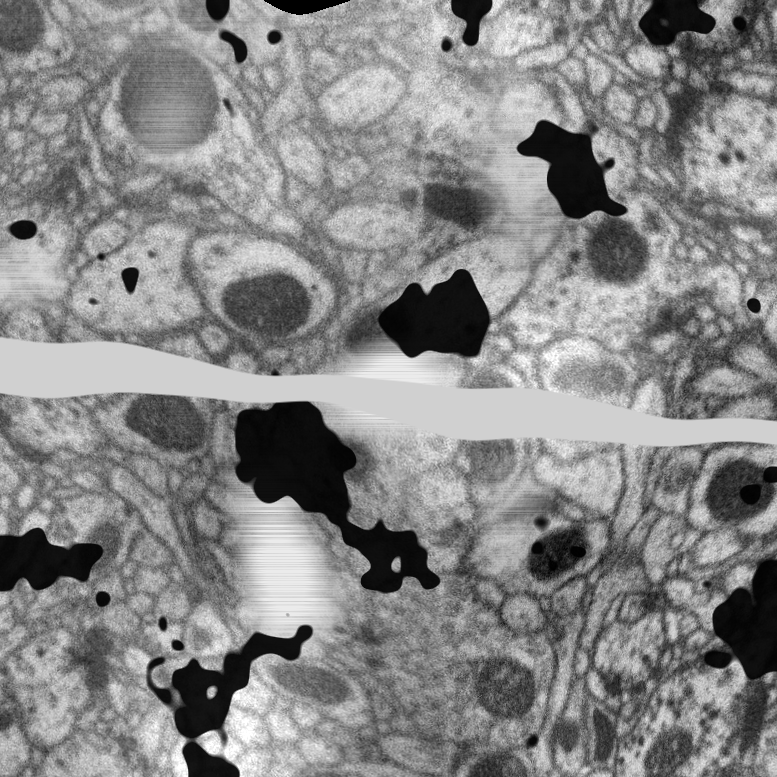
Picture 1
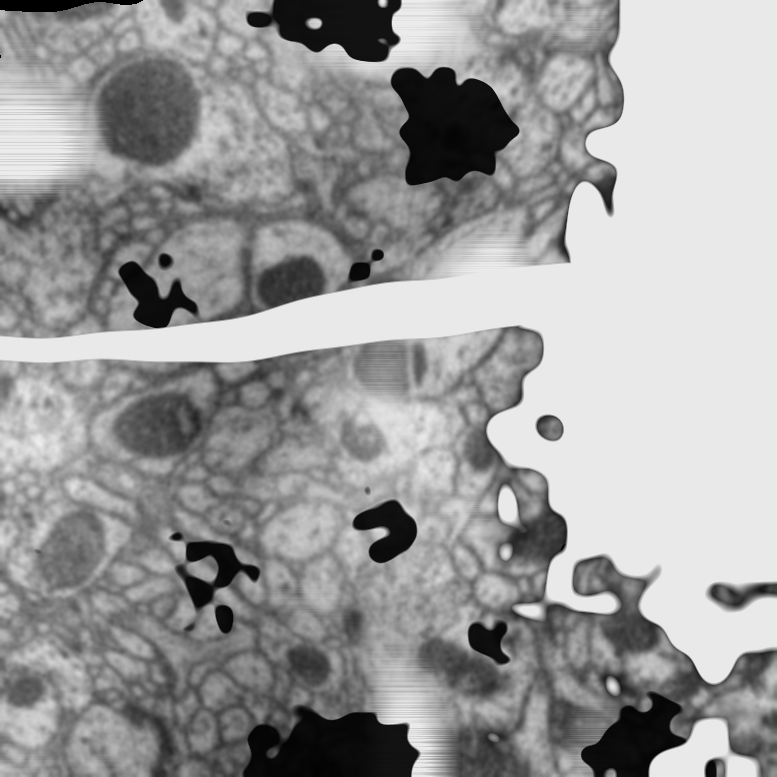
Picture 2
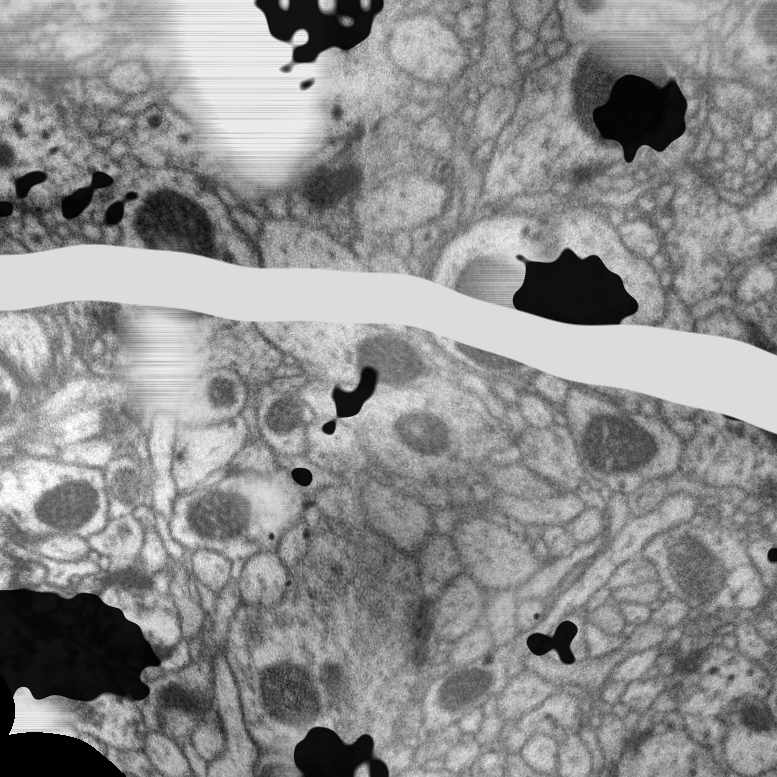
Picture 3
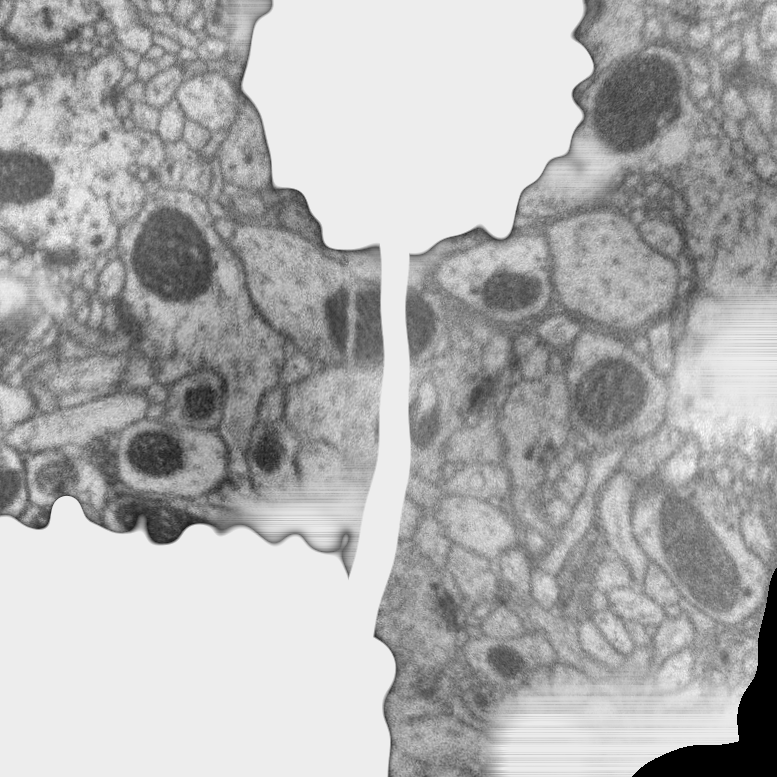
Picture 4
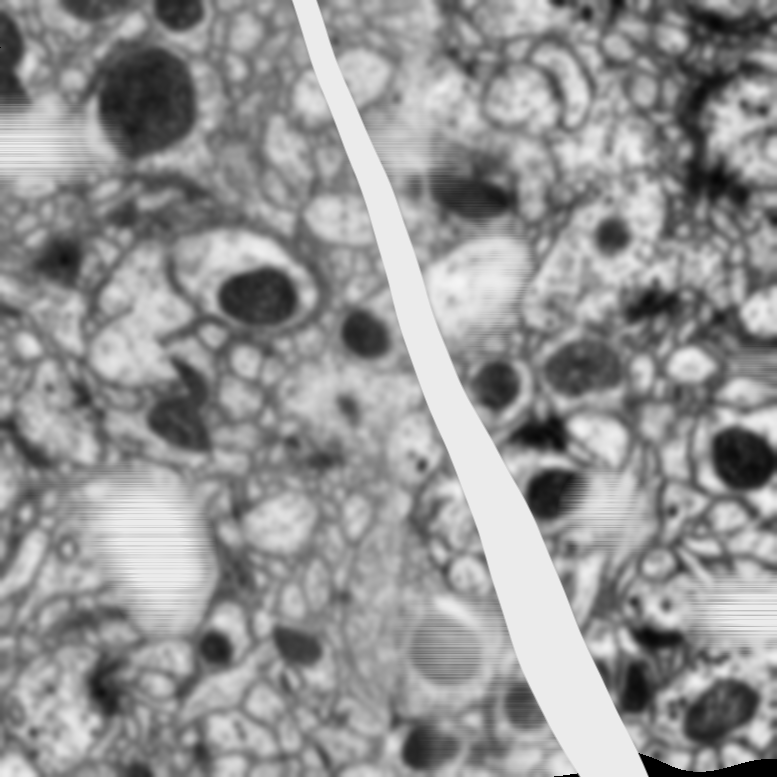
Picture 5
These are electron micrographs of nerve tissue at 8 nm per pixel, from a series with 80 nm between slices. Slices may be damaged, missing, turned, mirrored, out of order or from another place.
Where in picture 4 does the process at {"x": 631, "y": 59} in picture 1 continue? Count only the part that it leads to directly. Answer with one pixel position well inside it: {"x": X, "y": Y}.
{"x": 49, "y": 160}

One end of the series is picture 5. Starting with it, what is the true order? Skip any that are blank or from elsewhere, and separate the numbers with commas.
5, 1, 3, 2, 4

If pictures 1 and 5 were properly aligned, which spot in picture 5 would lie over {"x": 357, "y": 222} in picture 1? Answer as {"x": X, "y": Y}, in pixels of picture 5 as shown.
{"x": 337, "y": 213}

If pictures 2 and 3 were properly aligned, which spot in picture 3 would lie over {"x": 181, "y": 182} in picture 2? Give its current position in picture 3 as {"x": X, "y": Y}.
{"x": 593, "y": 165}

